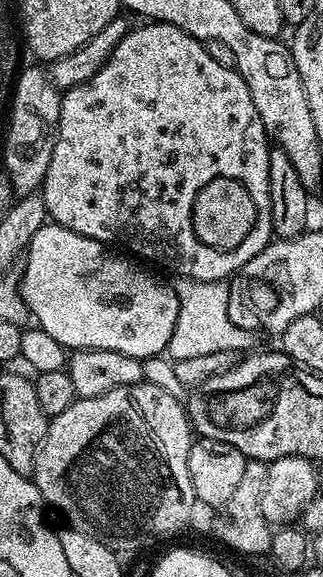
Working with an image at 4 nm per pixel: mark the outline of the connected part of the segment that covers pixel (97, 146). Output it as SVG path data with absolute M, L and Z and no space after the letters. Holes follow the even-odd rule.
M144 22L141 28L133 27L124 37L122 42L110 54L110 58L86 82L67 89L60 101L60 124L56 127L56 141L54 150L50 154L50 166L46 170L42 195L44 205L48 211L48 220L54 224L61 224L64 228L74 230L74 234L82 234L91 240L98 240L102 244L117 246L121 244L133 252L133 257L141 256L152 264L161 264L168 272L173 272L173 277L185 280L201 280L202 282L224 282L239 273L267 244L272 243L274 233L272 230L272 211L270 210L270 133L265 128L262 118L258 114L258 106L254 106L254 98L250 98L250 90L246 82L236 71L235 67L227 68L210 58L205 41L196 40L186 30L173 24L159 22ZM216 172L228 172L228 176L240 176L240 180L248 180L248 188L256 192L256 208L260 208L260 224L256 224L256 232L260 232L260 240L252 236L252 240L244 240L232 256L220 256L220 252L212 252L212 248L204 248L196 236L192 236L192 228L188 228L188 208L192 208L192 192L208 180L208 176L216 176Z

